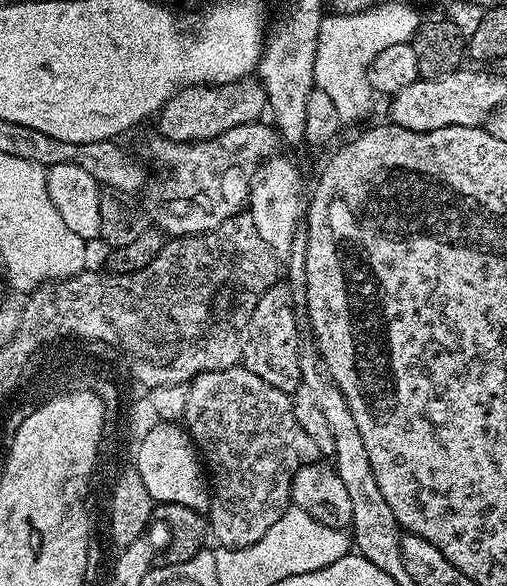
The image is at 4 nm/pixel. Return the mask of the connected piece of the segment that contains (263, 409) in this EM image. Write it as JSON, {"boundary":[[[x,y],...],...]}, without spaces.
{"boundary":[[[244,367],[207,371],[188,382],[183,425],[207,470],[207,481],[211,486],[207,520],[212,540],[217,540],[216,544],[223,549],[242,549],[251,547],[251,543],[259,543],[259,539],[263,539],[268,529],[290,508],[295,471],[322,456],[321,449],[315,447],[307,431],[299,427],[292,396],[271,387],[271,383],[263,383],[259,375]]]}

